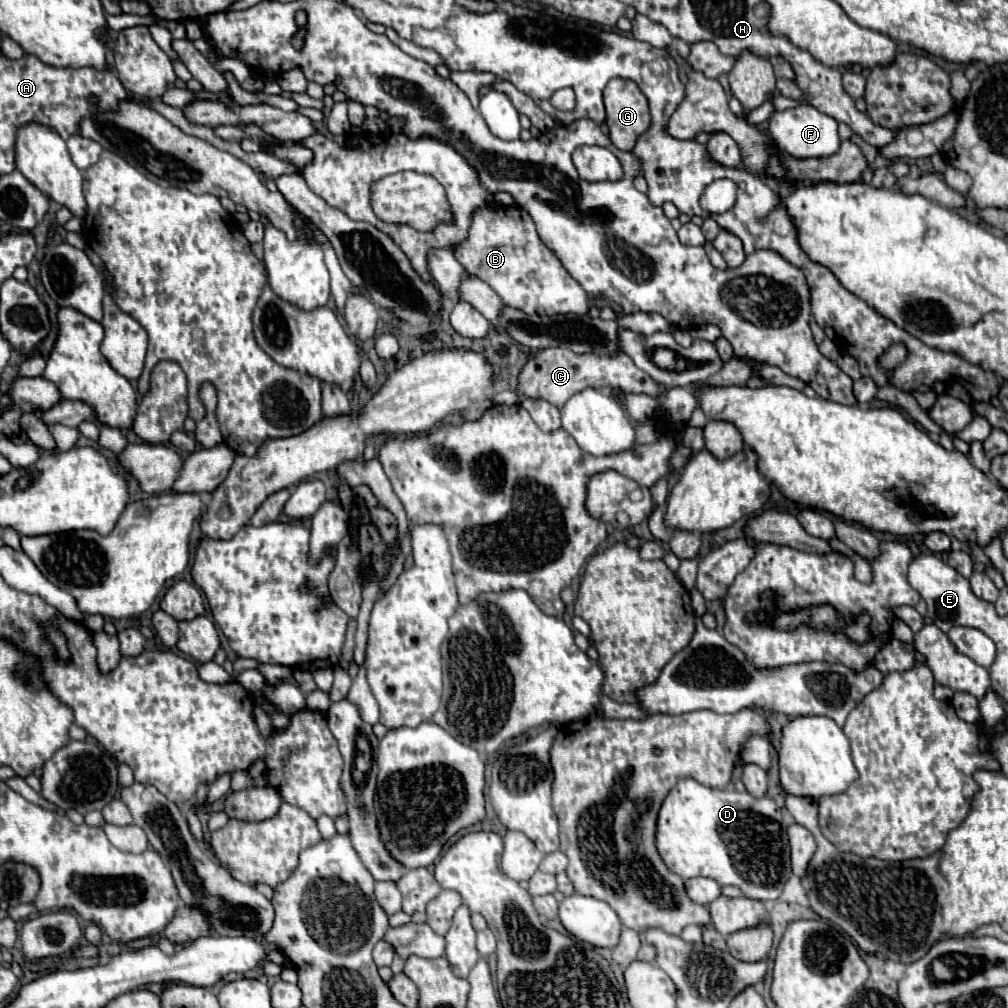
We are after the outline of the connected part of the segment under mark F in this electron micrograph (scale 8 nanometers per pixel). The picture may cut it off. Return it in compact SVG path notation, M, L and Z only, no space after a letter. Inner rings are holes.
M801 102L795 108L789 108L783 112L773 112L769 118L769 134L781 152L799 160L831 156L841 146L839 134L837 134L837 120L827 114L821 114L807 102Z

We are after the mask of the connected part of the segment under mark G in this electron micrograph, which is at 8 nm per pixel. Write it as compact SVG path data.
M613 78L603 90L603 100L611 142L619 150L633 150L637 138L651 122L645 94L631 80Z

